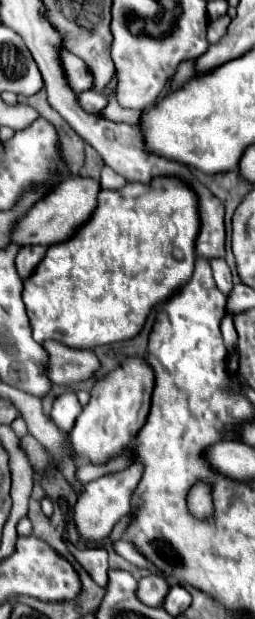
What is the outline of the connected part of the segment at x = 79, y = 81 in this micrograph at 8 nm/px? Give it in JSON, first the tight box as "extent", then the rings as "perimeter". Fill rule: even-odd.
{"extent":[61,49,93,93],"perimeter":[[[67,49],[61,51],[61,61],[63,61],[63,71],[65,77],[69,81],[69,85],[81,93],[81,91],[89,91],[93,87],[93,75],[89,71],[89,67],[85,65],[85,61],[81,61],[79,57],[75,57],[73,53],[69,53]]]}

